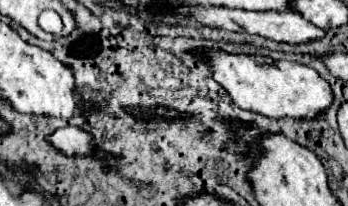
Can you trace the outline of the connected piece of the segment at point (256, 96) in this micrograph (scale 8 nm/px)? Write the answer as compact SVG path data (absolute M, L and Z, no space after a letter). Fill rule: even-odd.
M196 49L194 55L204 55L208 59L214 81L218 81L230 93L232 101L240 109L248 109L276 119L314 119L332 103L332 89L328 81L322 79L312 67L292 61L276 61L266 55L234 55L222 49Z

